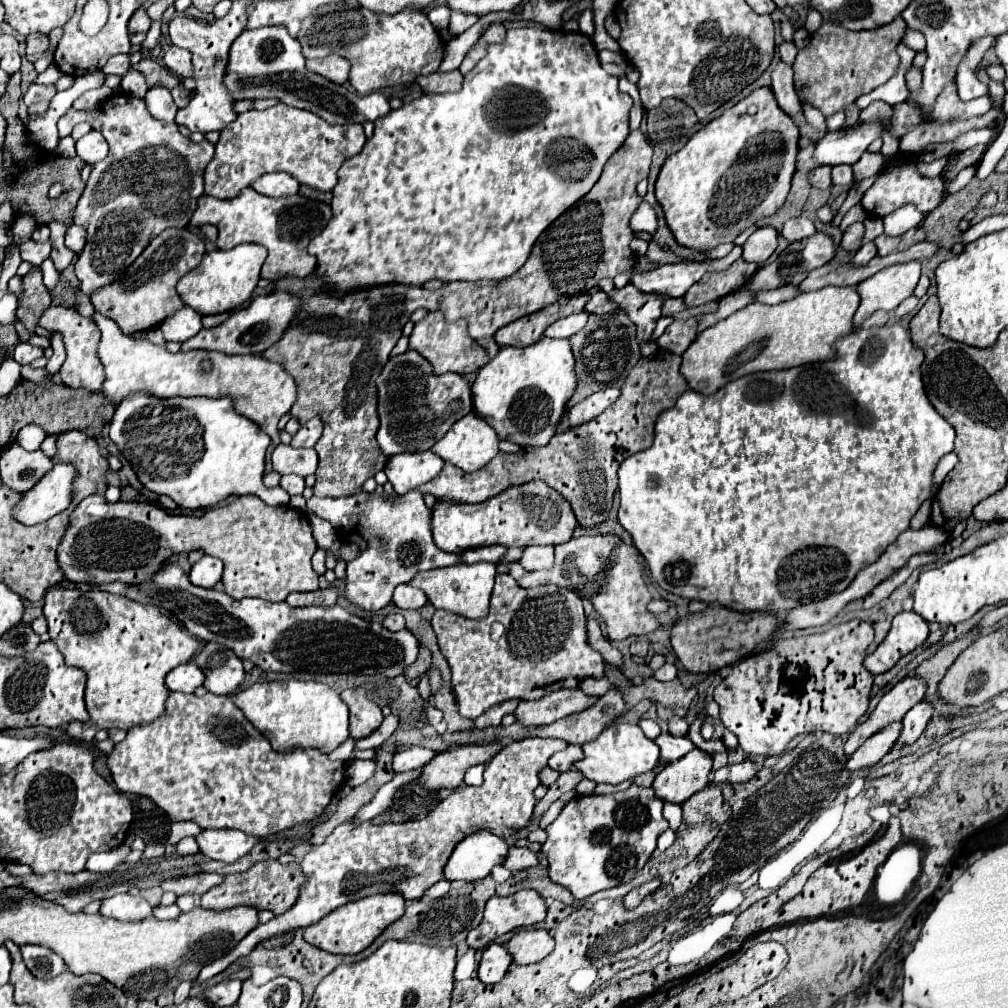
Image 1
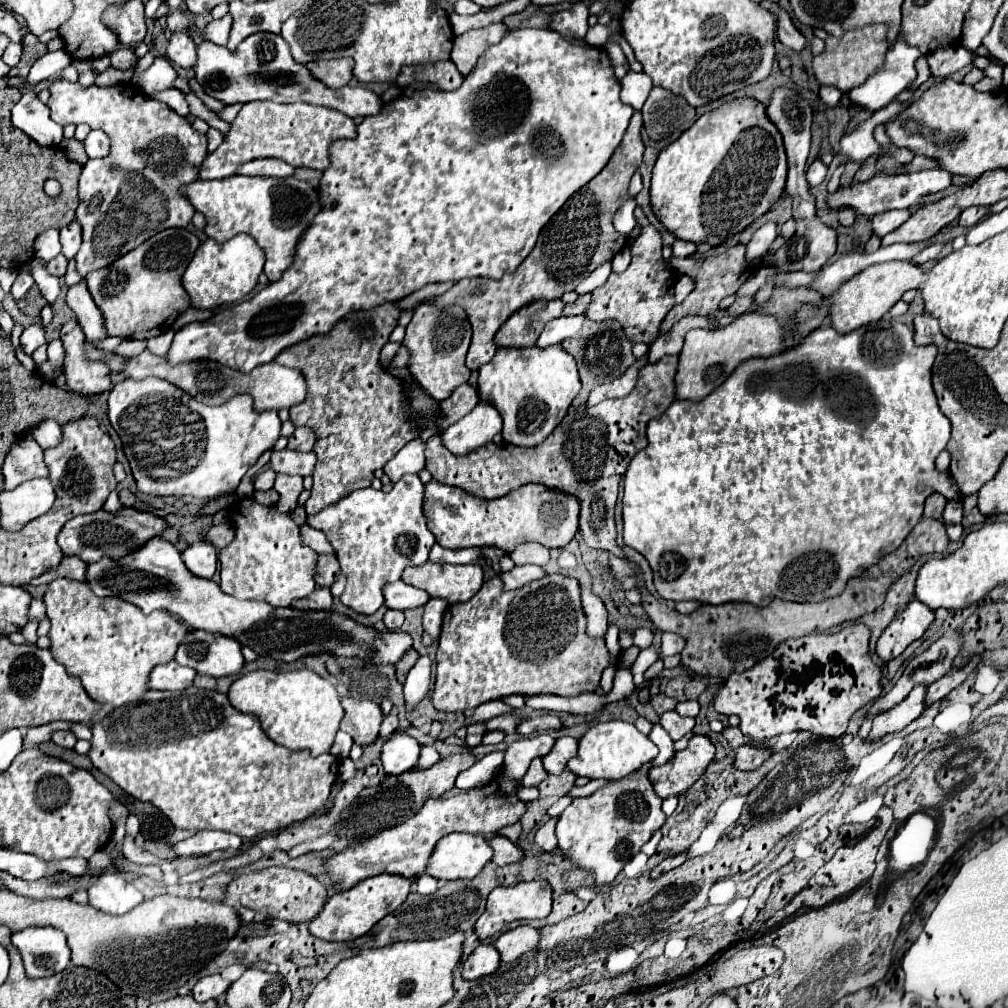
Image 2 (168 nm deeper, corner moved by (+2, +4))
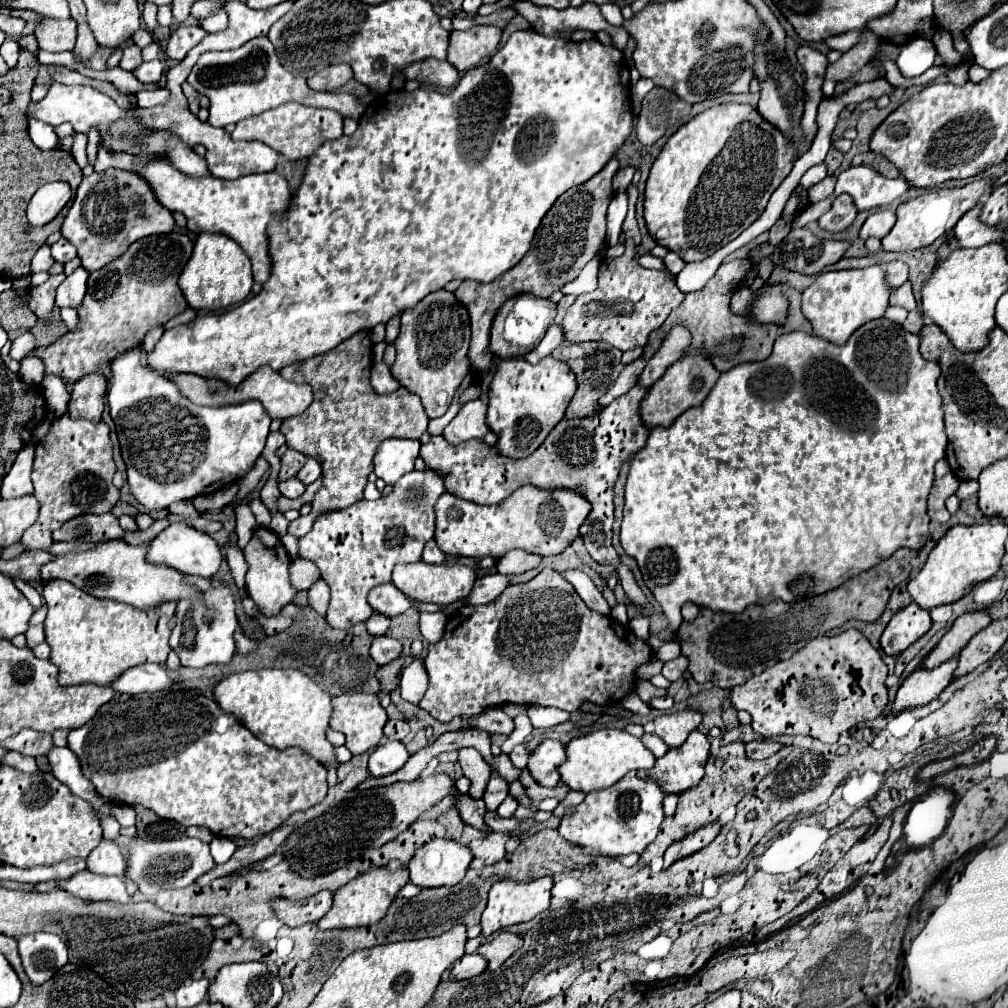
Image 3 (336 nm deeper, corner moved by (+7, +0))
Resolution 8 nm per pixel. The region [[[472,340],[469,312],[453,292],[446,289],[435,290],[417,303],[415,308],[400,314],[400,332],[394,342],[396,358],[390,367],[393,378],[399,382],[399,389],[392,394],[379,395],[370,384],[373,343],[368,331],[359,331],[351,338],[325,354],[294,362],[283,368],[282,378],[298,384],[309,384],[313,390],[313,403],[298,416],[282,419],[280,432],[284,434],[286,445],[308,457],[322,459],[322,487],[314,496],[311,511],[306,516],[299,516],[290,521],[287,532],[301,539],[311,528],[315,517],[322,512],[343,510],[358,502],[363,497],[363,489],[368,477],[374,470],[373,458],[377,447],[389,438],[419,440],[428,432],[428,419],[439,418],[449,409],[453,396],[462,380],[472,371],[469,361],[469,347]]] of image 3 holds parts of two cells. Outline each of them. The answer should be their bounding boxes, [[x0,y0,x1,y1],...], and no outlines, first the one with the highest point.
[[390,289,473,419],[280,331,428,539]]

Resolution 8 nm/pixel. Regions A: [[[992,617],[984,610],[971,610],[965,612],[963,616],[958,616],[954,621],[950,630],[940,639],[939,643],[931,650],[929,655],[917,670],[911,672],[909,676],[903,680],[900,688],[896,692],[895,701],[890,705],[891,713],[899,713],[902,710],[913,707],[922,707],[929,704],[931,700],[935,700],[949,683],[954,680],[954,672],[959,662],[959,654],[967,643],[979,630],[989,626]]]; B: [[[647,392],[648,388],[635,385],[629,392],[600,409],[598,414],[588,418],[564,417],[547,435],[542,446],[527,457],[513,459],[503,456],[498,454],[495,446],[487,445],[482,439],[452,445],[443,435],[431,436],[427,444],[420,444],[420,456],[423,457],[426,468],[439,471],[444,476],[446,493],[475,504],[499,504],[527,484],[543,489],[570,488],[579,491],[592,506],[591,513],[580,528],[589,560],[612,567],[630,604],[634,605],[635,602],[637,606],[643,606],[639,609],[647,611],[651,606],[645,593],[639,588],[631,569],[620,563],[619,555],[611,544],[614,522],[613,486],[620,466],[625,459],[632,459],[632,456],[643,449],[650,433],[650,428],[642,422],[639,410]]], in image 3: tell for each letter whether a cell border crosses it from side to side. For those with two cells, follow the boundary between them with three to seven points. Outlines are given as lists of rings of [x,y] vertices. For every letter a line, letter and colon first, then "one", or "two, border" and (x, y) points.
A: two, border (957, 655), (951, 656), (930, 668), (920, 667)
B: one

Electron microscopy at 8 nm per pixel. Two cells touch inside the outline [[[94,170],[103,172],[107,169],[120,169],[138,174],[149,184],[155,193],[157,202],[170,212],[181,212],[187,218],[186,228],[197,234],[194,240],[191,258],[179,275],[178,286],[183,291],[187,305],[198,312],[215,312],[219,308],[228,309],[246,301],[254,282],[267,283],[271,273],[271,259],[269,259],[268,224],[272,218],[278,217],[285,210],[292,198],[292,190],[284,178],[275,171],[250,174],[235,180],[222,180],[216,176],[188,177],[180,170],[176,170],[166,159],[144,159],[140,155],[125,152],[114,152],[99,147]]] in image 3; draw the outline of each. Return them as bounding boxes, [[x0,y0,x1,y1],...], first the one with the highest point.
[[94,147,292,283],[178,232,254,312]]

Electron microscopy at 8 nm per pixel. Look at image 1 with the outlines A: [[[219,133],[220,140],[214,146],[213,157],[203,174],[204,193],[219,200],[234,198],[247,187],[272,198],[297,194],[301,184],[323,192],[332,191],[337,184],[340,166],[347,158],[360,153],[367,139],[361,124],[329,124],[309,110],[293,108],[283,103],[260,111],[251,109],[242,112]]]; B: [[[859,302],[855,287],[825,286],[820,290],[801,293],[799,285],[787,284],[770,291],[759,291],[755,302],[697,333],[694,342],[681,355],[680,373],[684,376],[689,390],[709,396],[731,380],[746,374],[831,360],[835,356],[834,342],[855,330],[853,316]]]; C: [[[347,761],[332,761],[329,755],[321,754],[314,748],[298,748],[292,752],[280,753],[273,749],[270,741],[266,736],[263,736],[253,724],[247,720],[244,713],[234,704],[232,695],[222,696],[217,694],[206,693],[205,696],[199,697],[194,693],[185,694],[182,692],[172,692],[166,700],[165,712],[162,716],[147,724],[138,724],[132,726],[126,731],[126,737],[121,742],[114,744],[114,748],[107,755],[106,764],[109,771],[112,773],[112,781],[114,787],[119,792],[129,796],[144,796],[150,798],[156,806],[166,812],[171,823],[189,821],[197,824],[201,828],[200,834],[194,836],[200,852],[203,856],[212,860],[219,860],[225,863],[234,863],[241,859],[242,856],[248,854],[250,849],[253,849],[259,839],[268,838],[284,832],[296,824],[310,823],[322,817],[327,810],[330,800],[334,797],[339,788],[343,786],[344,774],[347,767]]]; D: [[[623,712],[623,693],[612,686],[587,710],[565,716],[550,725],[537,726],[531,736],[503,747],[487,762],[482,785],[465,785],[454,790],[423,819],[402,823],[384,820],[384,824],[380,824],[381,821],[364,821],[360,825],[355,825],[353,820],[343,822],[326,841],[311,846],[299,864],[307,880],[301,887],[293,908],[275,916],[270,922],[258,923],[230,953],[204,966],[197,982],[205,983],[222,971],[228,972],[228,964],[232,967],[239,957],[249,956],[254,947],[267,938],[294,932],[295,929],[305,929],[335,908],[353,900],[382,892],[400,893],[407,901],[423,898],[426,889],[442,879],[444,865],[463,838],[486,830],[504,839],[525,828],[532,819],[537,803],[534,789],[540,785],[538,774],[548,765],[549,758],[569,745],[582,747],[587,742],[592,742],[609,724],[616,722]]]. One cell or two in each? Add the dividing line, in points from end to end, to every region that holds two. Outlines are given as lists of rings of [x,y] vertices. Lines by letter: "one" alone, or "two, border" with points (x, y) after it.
A: two, border (301, 183), (286, 171), (273, 171), (255, 178), (249, 184), (250, 186)
B: two, border (800, 293), (793, 298), (774, 304), (755, 301)
C: two, border (201, 831), (207, 828), (240, 829), (259, 838)
D: two, border (530, 736), (555, 737), (569, 744)

